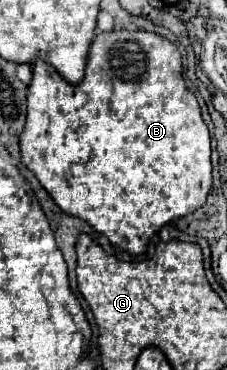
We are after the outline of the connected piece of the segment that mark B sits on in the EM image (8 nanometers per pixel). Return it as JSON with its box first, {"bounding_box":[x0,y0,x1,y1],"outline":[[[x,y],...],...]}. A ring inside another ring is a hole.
{"bounding_box":[19,29,211,255],"outline":[[[113,29],[107,33],[97,33],[87,59],[85,77],[81,83],[69,83],[65,81],[49,63],[43,59],[35,59],[33,63],[33,77],[27,87],[27,121],[19,137],[21,147],[21,161],[35,173],[39,183],[47,189],[47,193],[53,197],[53,201],[69,215],[85,219],[95,231],[107,235],[107,239],[129,251],[131,255],[141,255],[147,249],[149,239],[169,221],[179,219],[183,215],[193,213],[197,207],[201,207],[207,199],[207,193],[211,189],[211,141],[209,141],[209,129],[201,119],[201,109],[195,99],[195,95],[185,87],[183,81],[183,67],[181,67],[181,53],[169,39],[161,37],[159,33],[151,33],[145,29]]]}

